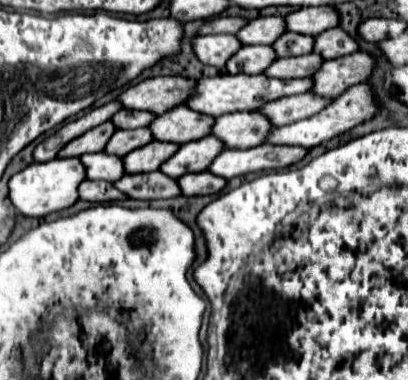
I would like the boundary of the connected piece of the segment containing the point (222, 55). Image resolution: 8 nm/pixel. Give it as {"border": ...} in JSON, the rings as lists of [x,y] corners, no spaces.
{"border":[[[201,35],[193,39],[191,47],[201,63],[223,69],[227,59],[241,47],[241,41],[235,35]]]}

